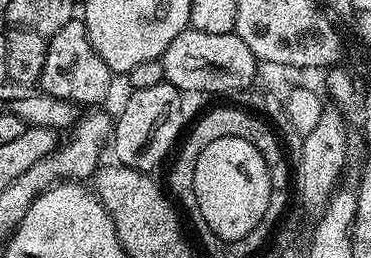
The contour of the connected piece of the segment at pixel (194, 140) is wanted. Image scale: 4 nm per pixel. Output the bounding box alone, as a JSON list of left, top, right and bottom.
[168,105,283,219]

